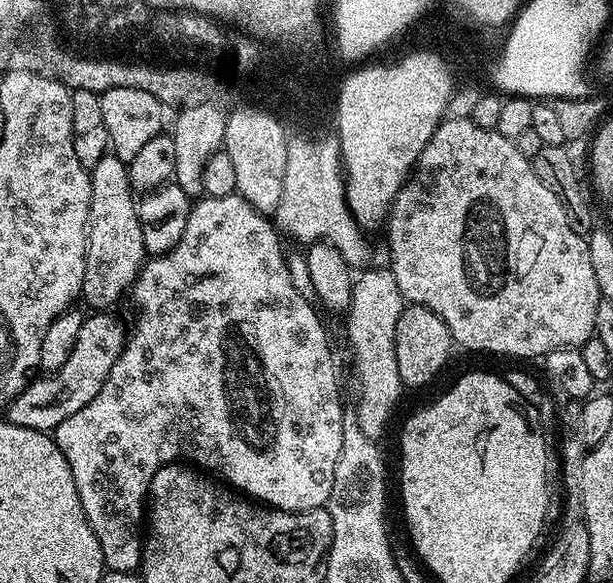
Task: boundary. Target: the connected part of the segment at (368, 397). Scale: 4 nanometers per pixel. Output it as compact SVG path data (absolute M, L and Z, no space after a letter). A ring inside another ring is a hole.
M389 268L367 270L351 284L351 307L345 312L347 338L351 341L351 358L355 361L355 382L359 385L359 399L353 413L361 432L376 440L387 430L387 421L399 402L399 393L405 390L397 372L395 333L397 320L405 303L397 288L397 280Z

